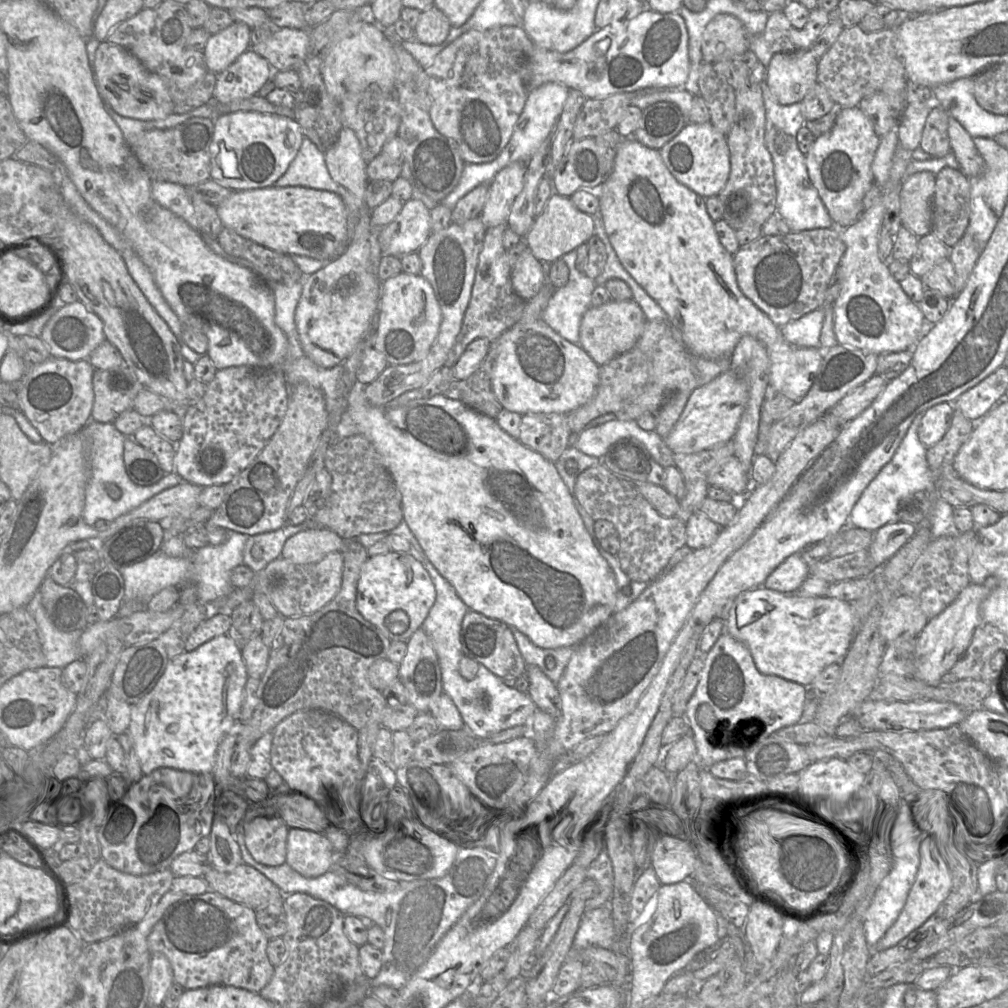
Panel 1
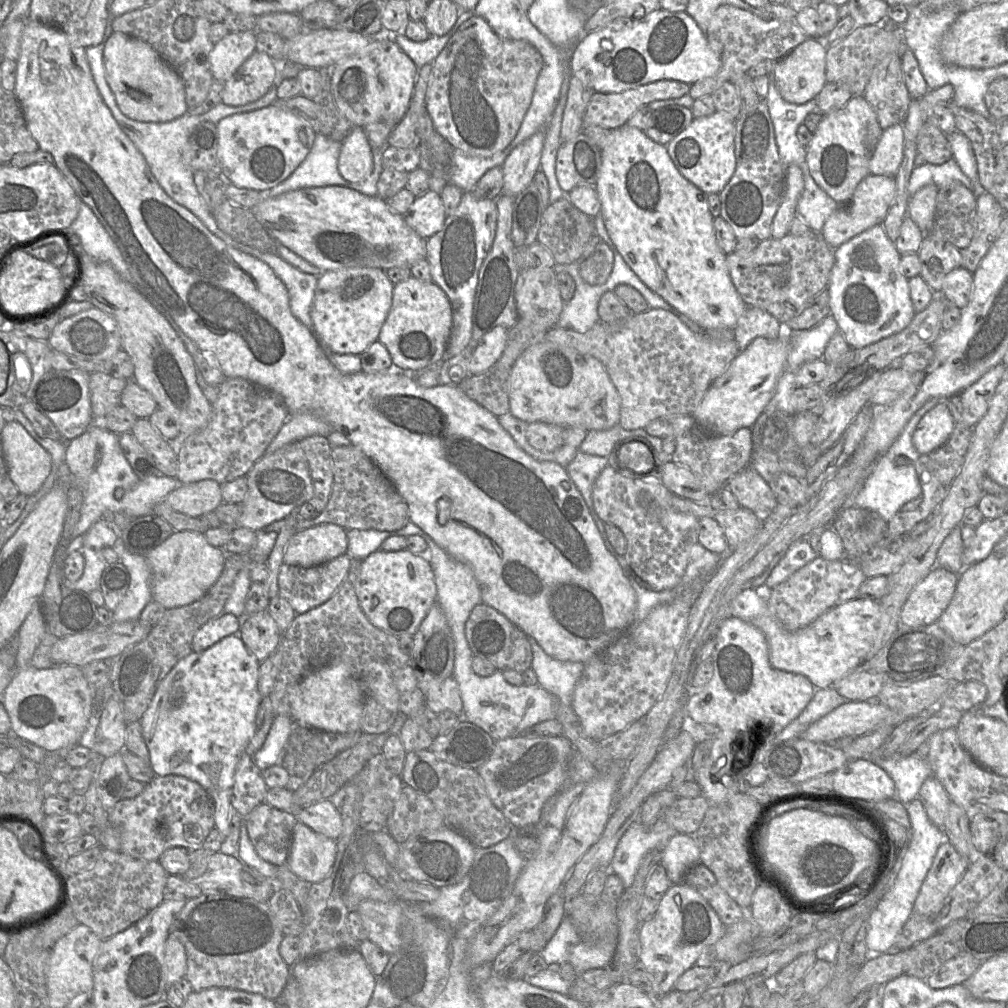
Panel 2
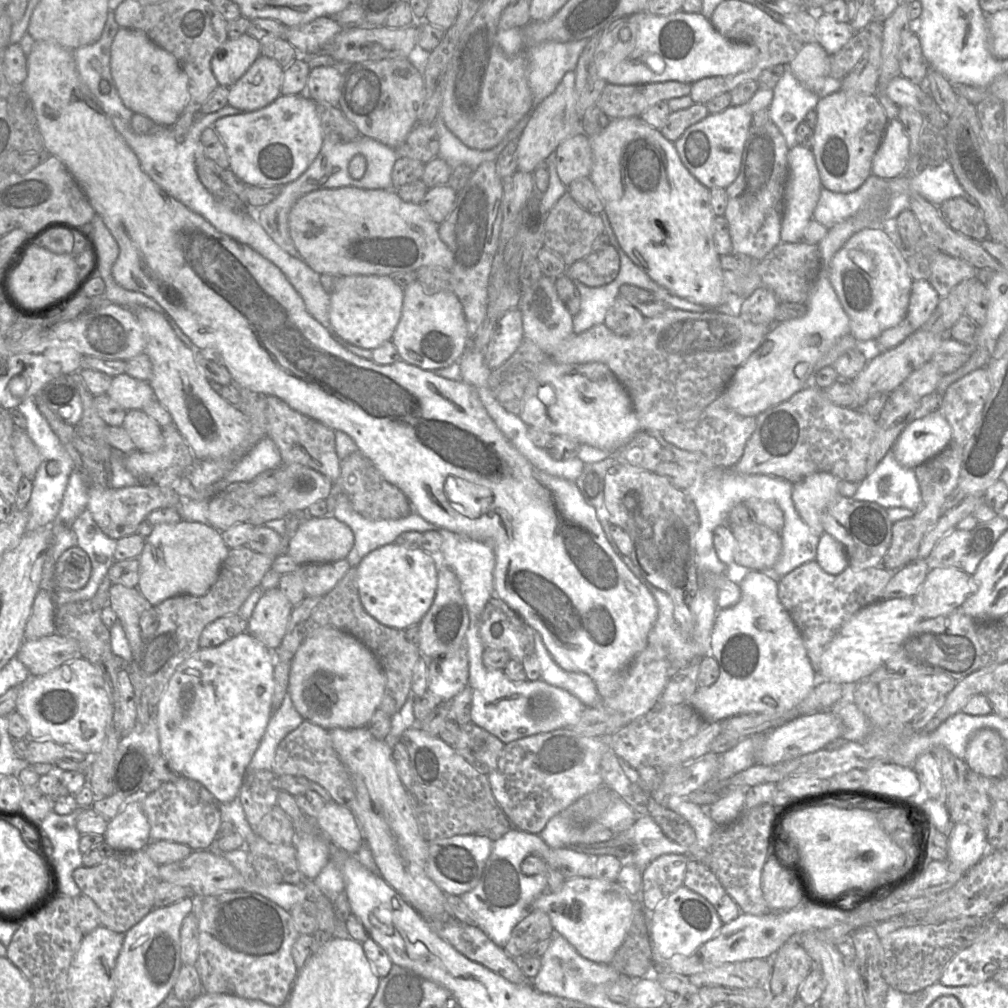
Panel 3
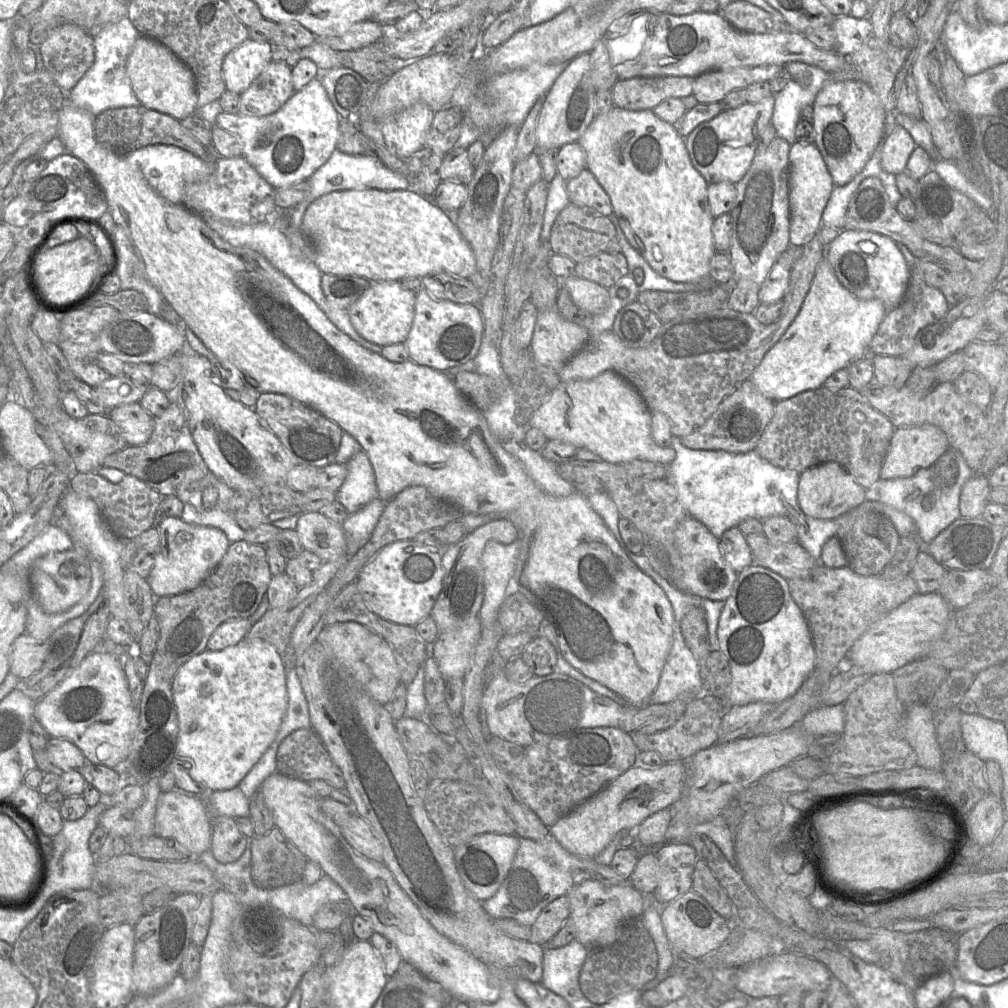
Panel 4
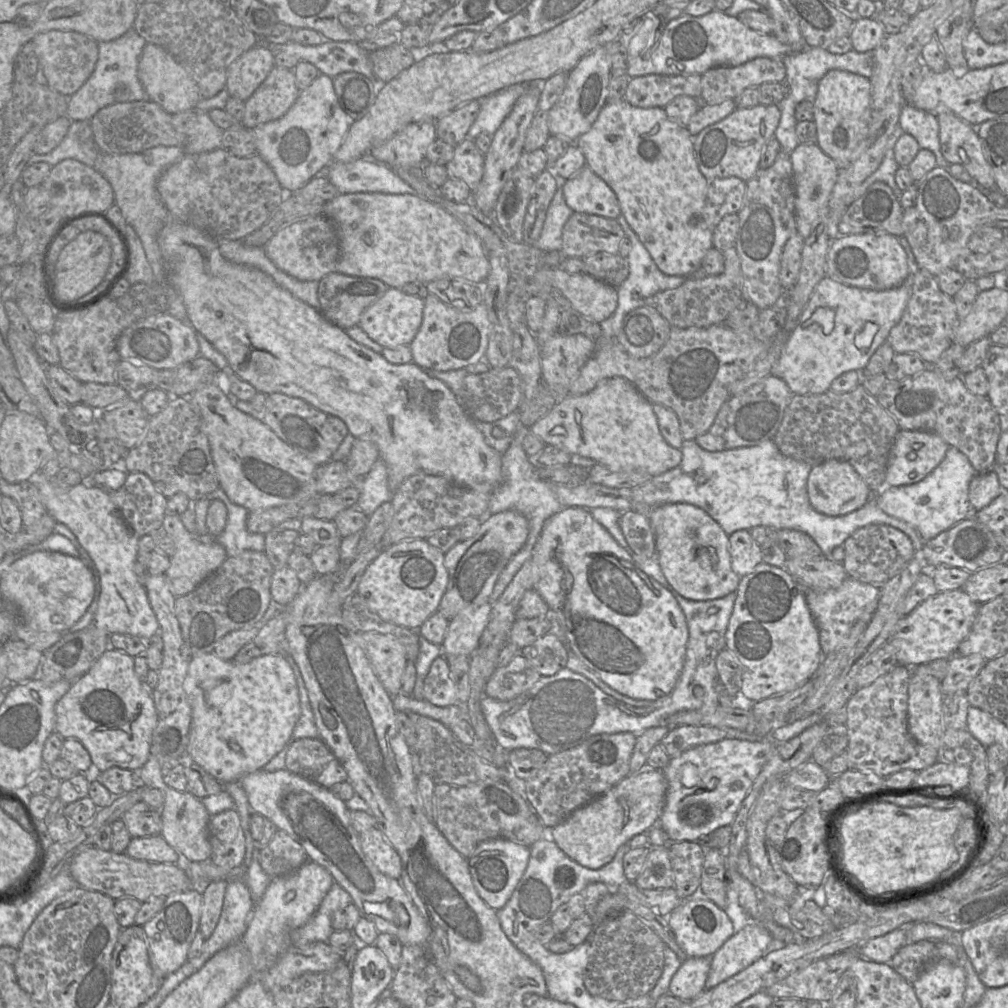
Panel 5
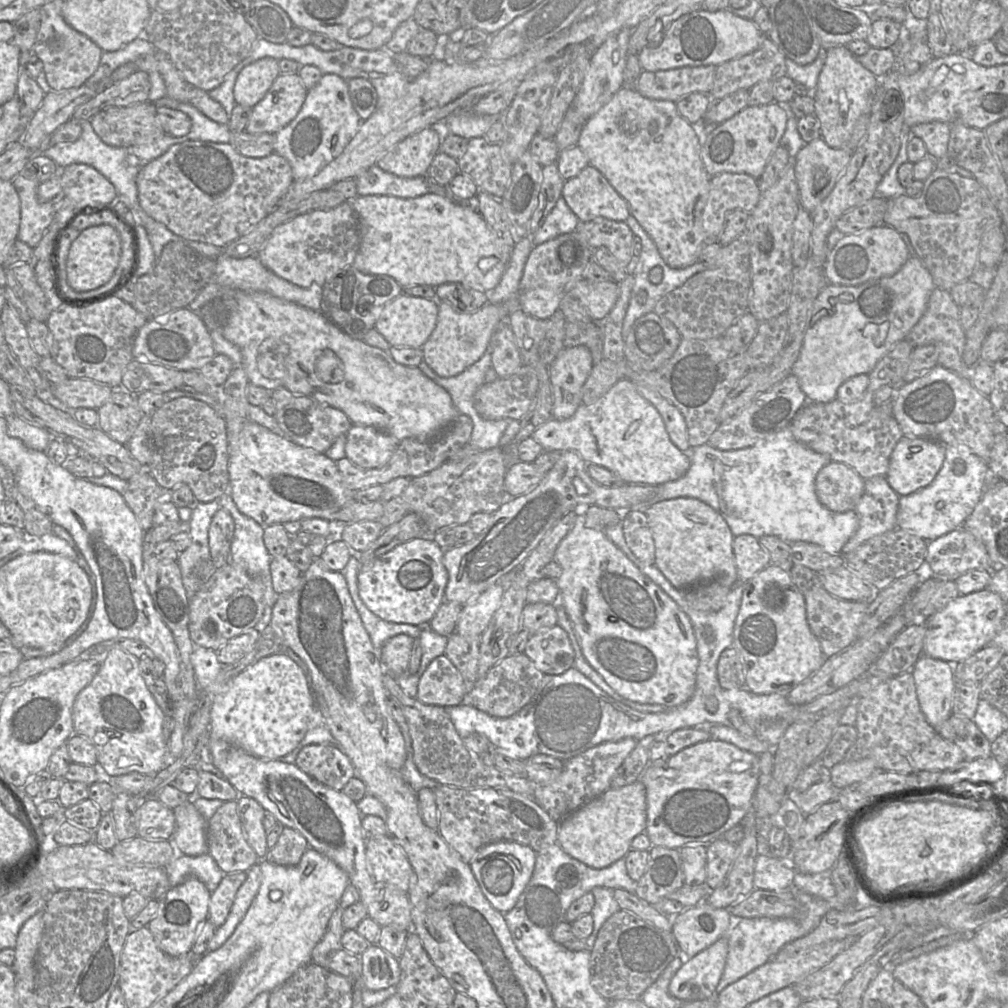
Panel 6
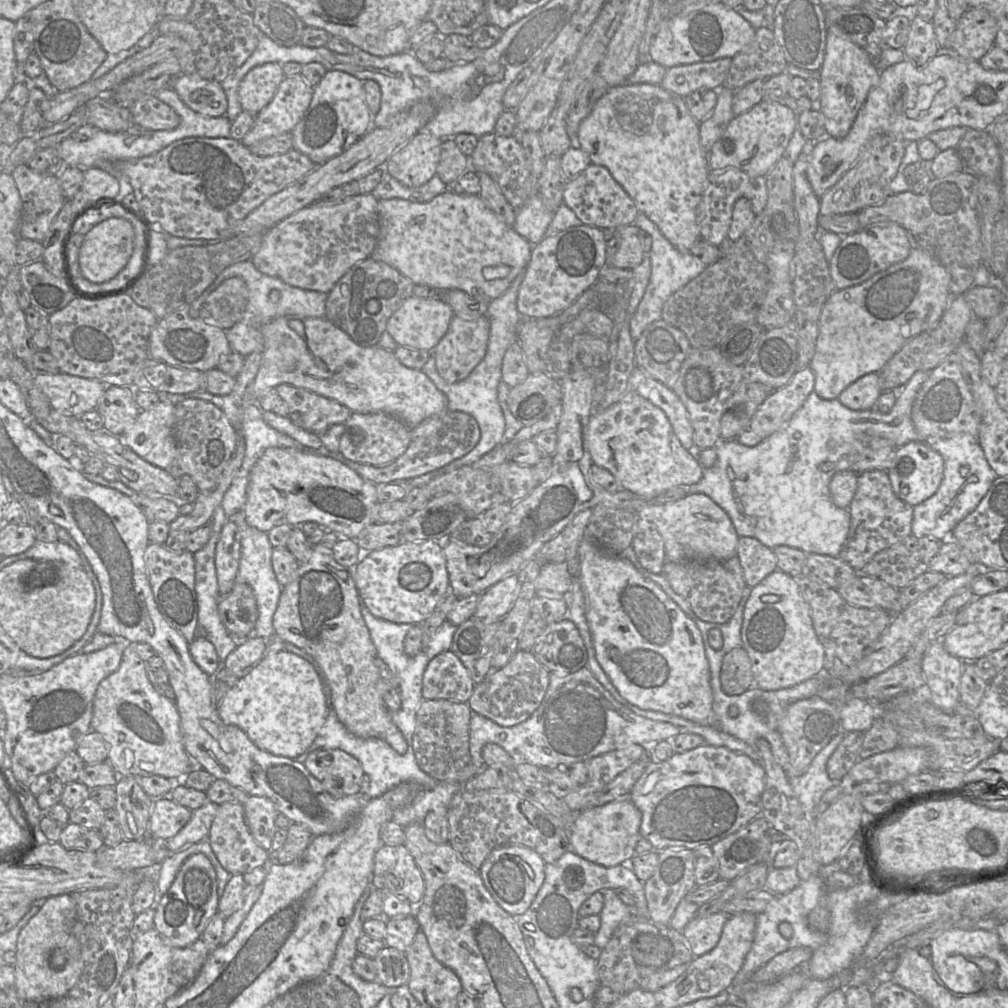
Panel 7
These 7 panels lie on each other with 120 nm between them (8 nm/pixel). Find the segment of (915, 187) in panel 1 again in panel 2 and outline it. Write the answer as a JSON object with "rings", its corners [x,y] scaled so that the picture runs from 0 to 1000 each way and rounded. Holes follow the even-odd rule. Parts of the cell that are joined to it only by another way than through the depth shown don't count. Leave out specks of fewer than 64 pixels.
{"rings":[[[922,183],[912,188],[902,197],[900,214],[917,231],[922,231],[927,226],[931,190],[932,187],[930,185]]]}

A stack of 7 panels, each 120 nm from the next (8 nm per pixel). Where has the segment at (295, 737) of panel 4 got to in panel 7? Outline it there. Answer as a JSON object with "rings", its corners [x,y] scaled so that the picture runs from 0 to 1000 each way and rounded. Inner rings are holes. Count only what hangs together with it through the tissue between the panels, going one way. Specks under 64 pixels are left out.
{"rings":[[[313,743],[302,759],[331,792],[356,788],[361,765],[357,756],[342,745]]]}

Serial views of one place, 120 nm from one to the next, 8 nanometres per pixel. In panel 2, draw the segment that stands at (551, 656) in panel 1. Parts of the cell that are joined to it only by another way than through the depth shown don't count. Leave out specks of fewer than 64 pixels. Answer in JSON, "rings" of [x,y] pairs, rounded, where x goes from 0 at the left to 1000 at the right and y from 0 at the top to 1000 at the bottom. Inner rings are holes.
{"rings":[[[525,632],[525,636],[529,649],[527,663],[532,669],[534,679],[549,688],[557,698],[566,699],[569,684],[579,667],[579,659],[550,654],[538,645],[531,634]]]}

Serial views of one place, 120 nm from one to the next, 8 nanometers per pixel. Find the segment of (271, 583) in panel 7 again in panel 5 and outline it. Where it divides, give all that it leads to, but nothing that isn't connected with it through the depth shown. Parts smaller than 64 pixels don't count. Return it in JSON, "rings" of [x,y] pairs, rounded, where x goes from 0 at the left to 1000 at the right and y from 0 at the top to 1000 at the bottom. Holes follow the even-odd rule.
{"rings":[[[219,483],[202,493],[219,496],[225,503],[226,515],[216,532],[208,529],[195,531],[196,536],[210,538],[214,535],[223,544],[225,553],[233,553],[244,546],[263,548],[263,530],[250,529],[245,525],[244,517],[248,508],[245,504],[231,499]]]}

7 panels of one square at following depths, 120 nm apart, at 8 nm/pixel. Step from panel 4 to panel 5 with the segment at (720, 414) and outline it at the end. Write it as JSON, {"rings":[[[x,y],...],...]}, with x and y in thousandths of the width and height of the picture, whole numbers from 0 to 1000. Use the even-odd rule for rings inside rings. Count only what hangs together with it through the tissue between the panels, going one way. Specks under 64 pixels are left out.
{"rings":[[[763,372],[736,390],[724,393],[713,406],[704,426],[688,438],[698,446],[711,448],[767,436],[787,392],[775,375]]]}

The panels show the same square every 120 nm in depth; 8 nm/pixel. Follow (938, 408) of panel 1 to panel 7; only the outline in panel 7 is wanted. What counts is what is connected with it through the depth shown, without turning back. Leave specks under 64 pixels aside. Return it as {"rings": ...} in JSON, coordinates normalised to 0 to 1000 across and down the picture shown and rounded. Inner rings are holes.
{"rings":[[[904,438],[889,445],[885,462],[880,467],[885,485],[897,498],[909,502],[924,493],[936,474],[937,456],[935,452],[918,438]]]}

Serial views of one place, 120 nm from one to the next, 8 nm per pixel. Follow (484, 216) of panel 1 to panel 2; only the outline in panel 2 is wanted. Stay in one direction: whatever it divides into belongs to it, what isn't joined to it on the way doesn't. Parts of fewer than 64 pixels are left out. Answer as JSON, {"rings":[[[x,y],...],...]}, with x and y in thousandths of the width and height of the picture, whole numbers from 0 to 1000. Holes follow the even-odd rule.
{"rings":[[[536,129],[512,145],[497,164],[499,171],[498,191],[512,195],[527,181],[534,169],[541,138]]]}

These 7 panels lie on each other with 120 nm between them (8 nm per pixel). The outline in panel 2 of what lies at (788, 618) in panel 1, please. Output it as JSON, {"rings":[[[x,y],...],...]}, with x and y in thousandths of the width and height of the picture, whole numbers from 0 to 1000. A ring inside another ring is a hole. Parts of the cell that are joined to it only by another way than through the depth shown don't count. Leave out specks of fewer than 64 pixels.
{"rings":[[[739,584],[724,598],[724,610],[741,616],[758,629],[765,660],[801,672],[810,684],[824,682],[875,642],[872,595],[848,593],[830,600],[791,626],[780,625],[769,611],[756,584]]]}

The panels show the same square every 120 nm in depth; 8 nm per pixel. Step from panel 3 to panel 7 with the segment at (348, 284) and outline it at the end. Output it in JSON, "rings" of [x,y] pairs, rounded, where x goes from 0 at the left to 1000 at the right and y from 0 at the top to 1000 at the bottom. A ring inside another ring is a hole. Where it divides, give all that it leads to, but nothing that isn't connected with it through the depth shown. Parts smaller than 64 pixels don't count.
{"rings":[[[408,294],[387,313],[383,328],[395,343],[428,349],[442,331],[450,310],[443,300],[434,296]]]}

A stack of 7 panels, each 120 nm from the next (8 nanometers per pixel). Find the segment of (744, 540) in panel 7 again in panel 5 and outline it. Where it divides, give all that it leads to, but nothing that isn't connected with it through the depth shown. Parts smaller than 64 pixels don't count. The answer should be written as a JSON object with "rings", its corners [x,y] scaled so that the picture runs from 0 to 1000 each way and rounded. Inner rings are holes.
{"rings":[[[731,526],[722,532],[725,563],[735,573],[756,559],[755,543],[742,526]]]}

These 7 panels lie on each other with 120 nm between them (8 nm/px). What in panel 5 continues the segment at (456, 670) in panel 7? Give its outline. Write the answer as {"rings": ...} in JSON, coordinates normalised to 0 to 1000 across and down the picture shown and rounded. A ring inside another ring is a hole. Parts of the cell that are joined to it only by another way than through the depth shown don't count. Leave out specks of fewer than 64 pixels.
{"rings":[[[437,651],[430,656],[421,675],[420,693],[436,701],[449,700],[454,697],[441,651]]]}

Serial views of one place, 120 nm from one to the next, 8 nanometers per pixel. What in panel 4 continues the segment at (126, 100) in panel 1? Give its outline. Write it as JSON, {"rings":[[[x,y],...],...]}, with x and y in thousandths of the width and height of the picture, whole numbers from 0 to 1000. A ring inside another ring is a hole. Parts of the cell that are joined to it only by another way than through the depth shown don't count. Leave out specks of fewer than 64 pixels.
{"rings":[[[138,35],[125,62],[130,85],[141,105],[166,113],[180,120],[194,112],[196,94],[190,69],[158,41]]]}

